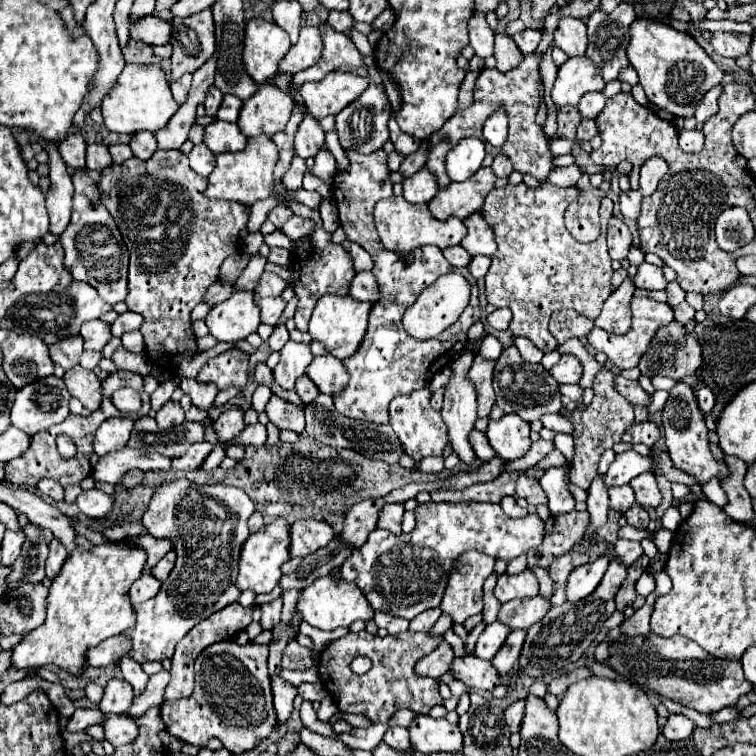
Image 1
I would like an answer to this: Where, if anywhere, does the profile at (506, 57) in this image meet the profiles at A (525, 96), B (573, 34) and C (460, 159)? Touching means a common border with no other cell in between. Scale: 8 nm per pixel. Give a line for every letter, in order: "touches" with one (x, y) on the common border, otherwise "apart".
A: touches (512, 69)
B: apart
C: apart

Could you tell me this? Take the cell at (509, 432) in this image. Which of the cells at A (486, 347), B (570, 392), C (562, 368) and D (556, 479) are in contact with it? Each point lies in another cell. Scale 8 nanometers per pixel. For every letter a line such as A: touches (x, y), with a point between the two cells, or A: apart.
A: apart
B: apart
C: apart
D: apart

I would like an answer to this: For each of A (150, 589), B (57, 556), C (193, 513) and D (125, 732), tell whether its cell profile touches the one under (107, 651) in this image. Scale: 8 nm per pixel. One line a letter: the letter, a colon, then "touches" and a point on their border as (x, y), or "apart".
A: apart
B: apart
C: touches (130, 640)
D: apart

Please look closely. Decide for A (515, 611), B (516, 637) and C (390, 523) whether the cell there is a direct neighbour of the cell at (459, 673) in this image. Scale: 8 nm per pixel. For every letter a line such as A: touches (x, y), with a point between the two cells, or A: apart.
A: apart
B: touches (495, 669)
C: apart

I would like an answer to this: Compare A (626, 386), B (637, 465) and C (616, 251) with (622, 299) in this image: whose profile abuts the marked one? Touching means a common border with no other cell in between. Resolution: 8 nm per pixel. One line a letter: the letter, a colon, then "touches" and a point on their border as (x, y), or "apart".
A: apart
B: apart
C: apart

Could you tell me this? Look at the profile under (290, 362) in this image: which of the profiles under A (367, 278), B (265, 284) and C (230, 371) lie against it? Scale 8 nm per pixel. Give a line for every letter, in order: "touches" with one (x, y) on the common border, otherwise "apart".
A: apart
B: apart
C: apart

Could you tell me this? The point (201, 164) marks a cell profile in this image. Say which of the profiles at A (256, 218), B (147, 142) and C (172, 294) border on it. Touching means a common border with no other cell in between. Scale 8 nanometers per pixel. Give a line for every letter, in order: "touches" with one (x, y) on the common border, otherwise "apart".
A: apart
B: apart
C: touches (193, 169)

